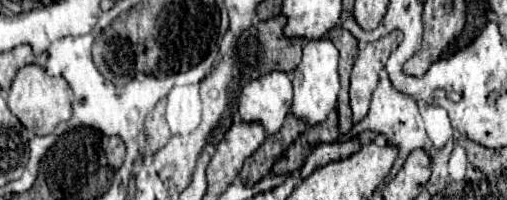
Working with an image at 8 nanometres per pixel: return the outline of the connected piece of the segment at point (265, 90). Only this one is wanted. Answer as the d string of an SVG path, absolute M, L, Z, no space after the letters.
M271 71L247 83L239 95L239 115L243 121L261 121L267 135L279 133L291 109L293 87L283 71Z

